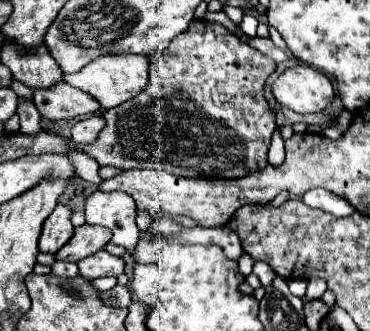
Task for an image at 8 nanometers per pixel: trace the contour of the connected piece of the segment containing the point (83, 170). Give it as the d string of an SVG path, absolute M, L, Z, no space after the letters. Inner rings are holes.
M71 150L71 152L69 152L69 158L73 160L73 164L75 164L75 168L77 168L77 174L79 174L83 180L91 182L93 186L99 186L99 184L103 182L101 176L99 176L99 164L97 164L93 158L87 158L85 154L81 154L81 152L77 152L77 150Z

